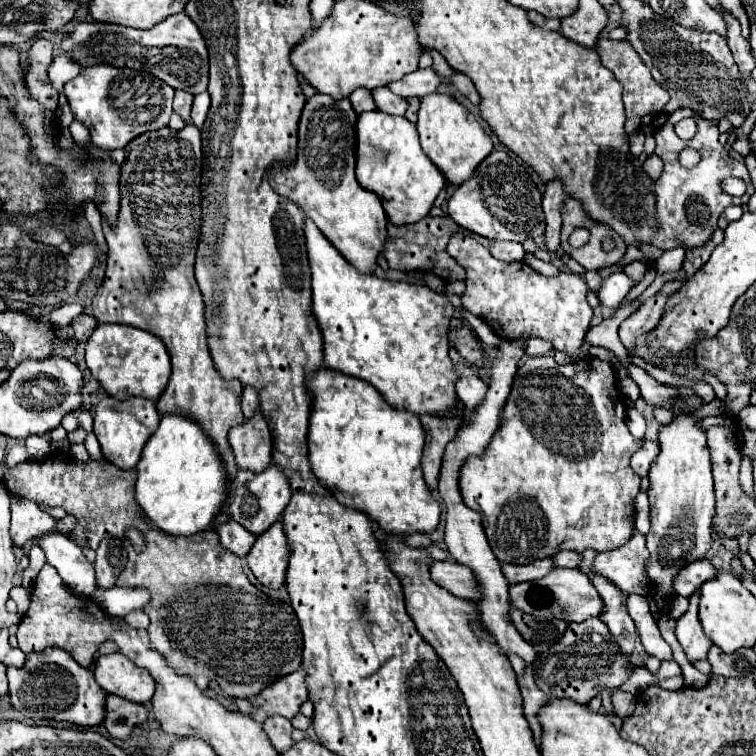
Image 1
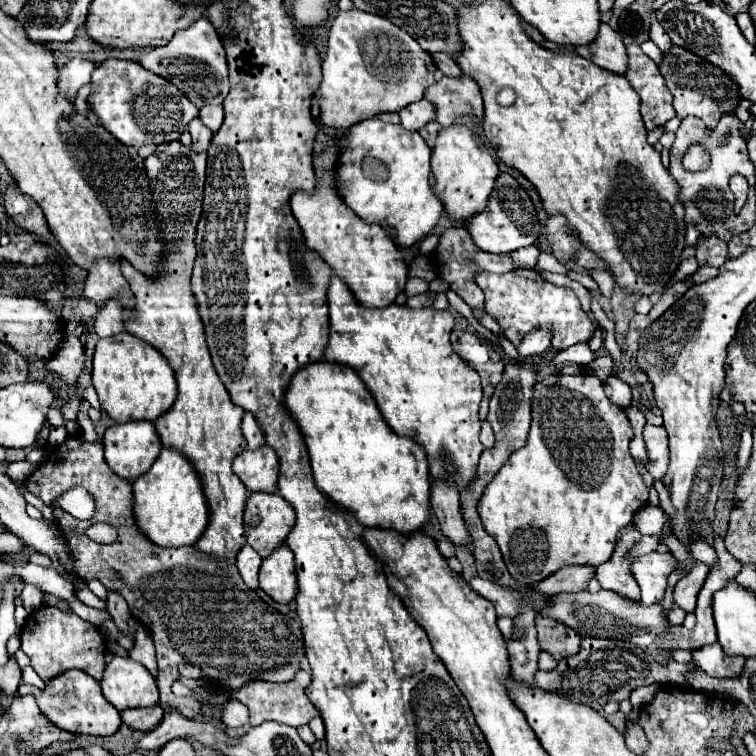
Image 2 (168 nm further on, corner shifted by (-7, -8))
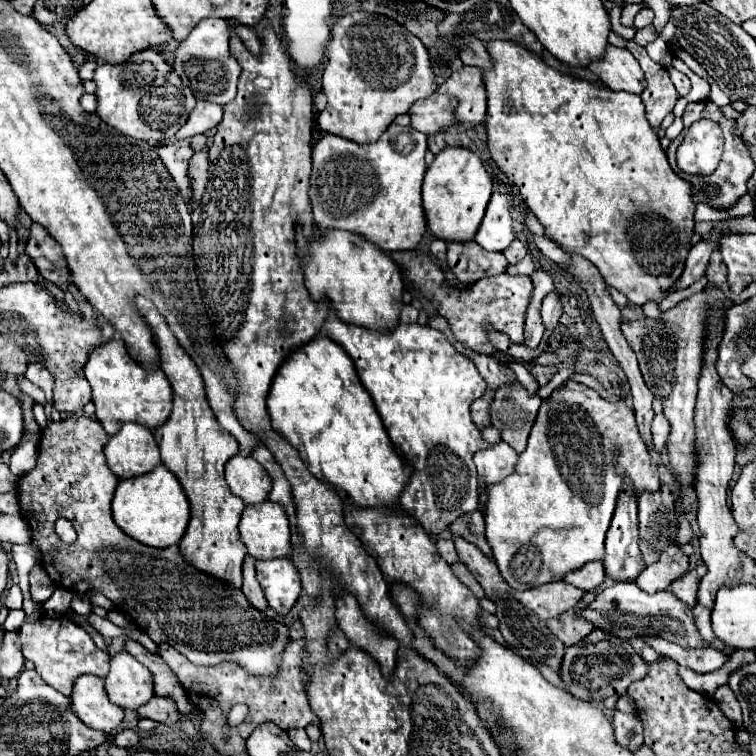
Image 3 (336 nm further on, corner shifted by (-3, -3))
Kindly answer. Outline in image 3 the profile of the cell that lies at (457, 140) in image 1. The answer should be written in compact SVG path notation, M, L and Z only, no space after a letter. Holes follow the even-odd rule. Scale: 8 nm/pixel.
M447 145L435 155L423 181L423 209L429 231L445 241L469 241L485 217L485 209L493 191L493 181L475 151L467 147Z

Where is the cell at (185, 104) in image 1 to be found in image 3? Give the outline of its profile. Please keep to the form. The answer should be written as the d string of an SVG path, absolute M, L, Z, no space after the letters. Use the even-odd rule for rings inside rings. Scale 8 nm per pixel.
M203 147L201 151L193 153L191 157L191 163L189 163L189 177L191 177L191 185L193 185L193 199L191 199L191 205L195 207L203 195L203 189L205 189L205 183L207 183L207 177L209 177L209 161L207 161L207 147Z

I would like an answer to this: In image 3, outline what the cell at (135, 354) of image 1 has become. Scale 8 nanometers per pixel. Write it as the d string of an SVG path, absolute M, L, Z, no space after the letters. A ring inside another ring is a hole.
M111 339L93 349L85 365L85 379L93 389L95 415L103 425L103 429L107 431L107 435L117 433L121 425L127 421L143 423L145 427L155 429L159 427L159 423L167 421L171 413L173 391L165 373L153 367L145 369L141 363L137 363L129 355L129 349L123 339Z

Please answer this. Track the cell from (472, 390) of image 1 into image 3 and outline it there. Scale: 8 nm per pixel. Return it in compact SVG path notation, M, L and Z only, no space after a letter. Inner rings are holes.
M503 441L475 453L477 473L479 477L485 479L485 485L495 483L501 477L507 477L507 473L513 471L515 461L517 461L517 453Z

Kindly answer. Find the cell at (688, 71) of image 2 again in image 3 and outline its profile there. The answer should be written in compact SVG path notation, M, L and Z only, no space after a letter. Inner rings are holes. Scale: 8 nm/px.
M701 119L685 133L677 149L677 165L685 173L707 175L719 165L723 153L723 133L715 121Z

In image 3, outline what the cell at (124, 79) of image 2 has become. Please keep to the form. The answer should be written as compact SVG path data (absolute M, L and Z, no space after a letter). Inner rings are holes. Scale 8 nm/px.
M139 51L119 65L103 63L95 69L93 81L97 83L97 115L123 135L145 139L151 145L173 137L195 107L191 89L183 87L179 75L171 73L171 67L157 51Z

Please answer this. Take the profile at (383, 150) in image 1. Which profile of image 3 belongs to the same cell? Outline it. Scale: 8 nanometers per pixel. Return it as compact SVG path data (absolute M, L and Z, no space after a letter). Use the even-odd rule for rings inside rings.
M389 125L375 143L355 143L325 135L313 149L311 203L319 229L335 227L365 233L383 251L415 249L427 229L421 205L427 135L401 125Z

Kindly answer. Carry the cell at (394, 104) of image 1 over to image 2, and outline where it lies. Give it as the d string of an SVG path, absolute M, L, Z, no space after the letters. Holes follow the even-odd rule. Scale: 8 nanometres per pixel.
M419 100L419 102L409 104L407 108L403 108L399 112L399 116L401 116L401 124L407 130L419 132L427 122L433 122L435 120L435 108L427 100Z

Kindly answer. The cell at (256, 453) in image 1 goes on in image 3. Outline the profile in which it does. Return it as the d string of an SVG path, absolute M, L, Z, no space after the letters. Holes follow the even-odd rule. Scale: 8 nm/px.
M235 455L225 465L225 479L231 491L245 501L245 505L255 505L269 497L273 481L265 467L253 457Z

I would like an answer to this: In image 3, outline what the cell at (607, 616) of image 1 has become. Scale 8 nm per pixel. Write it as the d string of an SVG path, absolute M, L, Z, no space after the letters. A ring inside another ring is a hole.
M629 485L619 493L619 505L605 539L603 567L607 577L615 581L635 579L643 571L639 551L639 525L637 525L637 497Z

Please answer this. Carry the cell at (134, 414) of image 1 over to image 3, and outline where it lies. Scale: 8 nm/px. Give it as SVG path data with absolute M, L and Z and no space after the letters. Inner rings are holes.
M125 423L119 433L109 437L103 451L109 469L121 479L151 471L161 461L153 431L139 423Z

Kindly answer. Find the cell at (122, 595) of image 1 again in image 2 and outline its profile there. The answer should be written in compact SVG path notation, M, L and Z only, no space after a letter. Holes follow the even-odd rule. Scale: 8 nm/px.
M83 588L83 590L75 590L75 598L81 600L83 604L91 606L91 608L99 608L99 610L105 610L105 602L99 600L89 588Z

